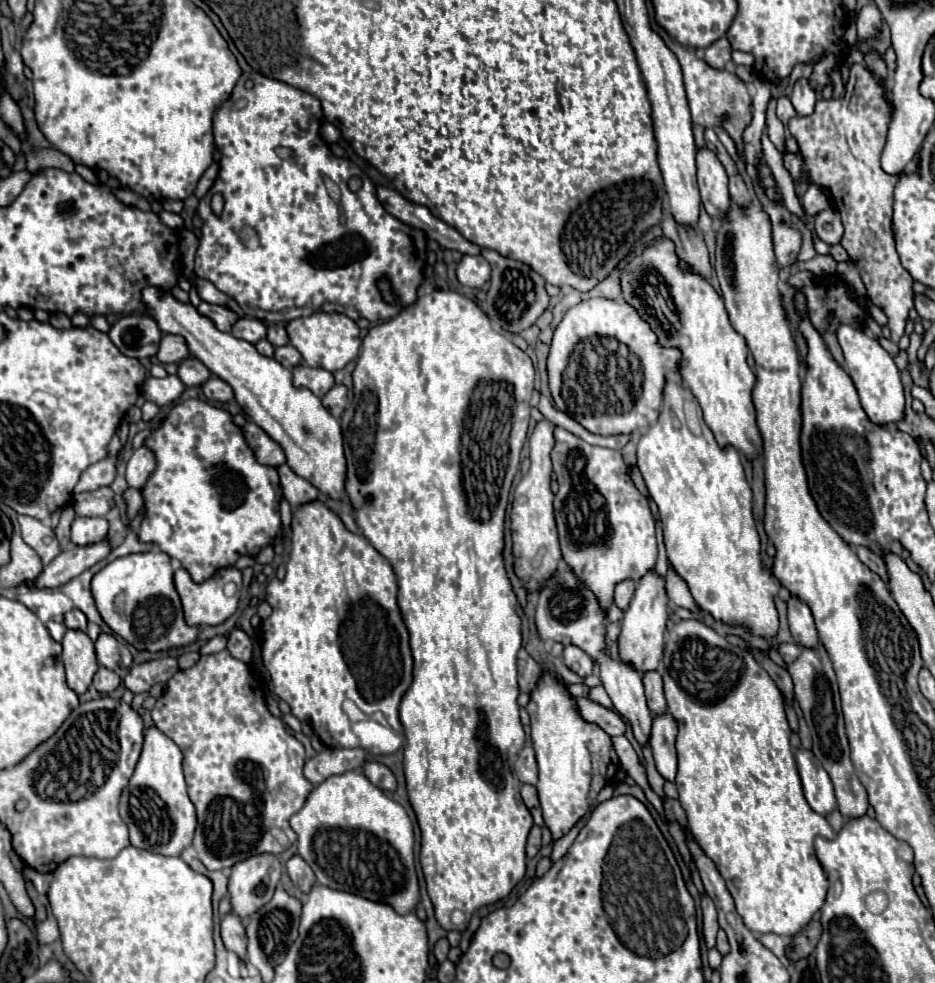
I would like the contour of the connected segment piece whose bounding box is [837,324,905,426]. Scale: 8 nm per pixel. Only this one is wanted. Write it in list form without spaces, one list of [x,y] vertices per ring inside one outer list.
[[[847,324],[839,326],[837,340],[845,354],[847,374],[851,376],[851,380],[859,392],[861,406],[867,412],[867,416],[871,418],[871,422],[875,422],[879,426],[901,422],[905,418],[905,396],[903,396],[903,386],[901,386],[901,374],[895,366],[893,358],[879,346],[877,340],[869,338],[865,332],[859,332]]]

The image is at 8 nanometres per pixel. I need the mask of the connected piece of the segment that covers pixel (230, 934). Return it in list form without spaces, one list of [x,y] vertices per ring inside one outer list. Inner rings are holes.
[[[227,914],[221,918],[221,938],[227,950],[235,952],[239,960],[245,962],[247,958],[247,936],[243,922],[235,914]]]

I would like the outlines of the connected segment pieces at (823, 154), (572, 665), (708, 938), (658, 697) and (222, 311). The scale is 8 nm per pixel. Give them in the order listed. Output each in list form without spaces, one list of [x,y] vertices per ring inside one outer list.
[[[855,64],[849,76],[845,96],[837,100],[819,100],[811,116],[791,118],[789,130],[799,142],[799,150],[805,158],[805,168],[809,172],[811,182],[831,192],[833,206],[839,210],[843,218],[843,226],[845,226],[845,236],[841,240],[841,246],[847,250],[851,262],[859,270],[869,300],[887,314],[891,340],[897,344],[909,320],[909,308],[913,308],[913,282],[915,280],[911,280],[911,274],[901,266],[901,260],[895,248],[895,232],[891,228],[895,180],[899,180],[903,172],[895,176],[887,176],[887,172],[883,172],[879,164],[879,156],[883,152],[883,140],[887,140],[887,120],[891,120],[891,100],[889,100],[887,88],[883,88],[883,84],[879,84],[879,80],[875,80],[875,76],[871,76],[871,72],[867,72],[863,64]]]
[[[565,646],[563,660],[565,660],[567,668],[573,670],[581,678],[585,678],[593,672],[593,660],[583,650],[579,650],[577,646]]]
[[[703,896],[701,908],[703,908],[703,940],[705,940],[705,946],[711,950],[711,948],[715,948],[715,936],[719,930],[717,910],[709,896]]]
[[[645,672],[643,674],[643,686],[645,686],[645,696],[649,710],[655,712],[667,712],[667,704],[663,698],[663,682],[659,672]]]
[[[201,302],[201,304],[197,306],[197,310],[199,310],[201,314],[205,314],[205,316],[209,316],[209,318],[215,322],[215,326],[217,326],[219,330],[223,330],[223,332],[231,332],[235,320],[239,320],[239,314],[237,314],[237,312],[233,312],[233,310],[227,308],[227,306],[219,306],[219,304]]]

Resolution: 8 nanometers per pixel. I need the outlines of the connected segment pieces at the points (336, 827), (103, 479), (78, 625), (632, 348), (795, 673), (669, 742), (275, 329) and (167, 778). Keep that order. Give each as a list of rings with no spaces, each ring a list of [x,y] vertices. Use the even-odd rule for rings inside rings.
[[[361,772],[329,776],[323,780],[323,784],[313,786],[305,806],[291,816],[291,828],[297,834],[299,856],[311,866],[319,884],[335,890],[345,890],[375,902],[385,902],[399,914],[415,910],[419,902],[419,882],[413,862],[413,824],[403,806],[391,800],[375,784],[371,784]]]
[[[113,458],[99,460],[97,464],[89,466],[83,472],[81,480],[75,486],[75,494],[79,494],[79,492],[91,492],[91,490],[101,488],[101,486],[109,486],[113,482],[113,478],[115,478],[115,472],[117,472],[117,468],[115,468],[115,460]]]
[[[73,608],[71,612],[65,614],[65,626],[67,626],[67,628],[73,628],[73,630],[85,632],[85,630],[87,630],[87,618],[85,618],[85,614],[83,614],[81,610]]]
[[[591,298],[573,306],[555,328],[547,358],[547,372],[549,390],[557,410],[565,412],[583,428],[599,436],[631,434],[633,430],[649,428],[659,418],[667,378],[669,374],[679,376],[679,348],[663,348],[659,340],[655,340],[655,332],[651,332],[651,326],[625,300]],[[567,374],[573,374],[575,382],[569,384]]]
[[[819,642],[813,648],[803,648],[801,656],[787,670],[789,670],[793,684],[795,684],[795,698],[799,702],[799,708],[803,710],[803,718],[811,730],[811,736],[813,736],[813,754],[817,756],[817,760],[823,764],[823,768],[831,776],[839,812],[847,820],[865,816],[865,812],[869,808],[867,790],[859,782],[859,778],[853,770],[851,758],[849,758],[849,742],[847,742],[845,724],[843,724],[839,686],[837,686],[833,664],[831,664],[831,658],[829,658],[825,646]]]
[[[669,714],[653,716],[651,748],[653,748],[657,772],[659,772],[667,782],[675,782],[675,776],[677,776],[675,736],[677,736],[677,724],[675,724],[675,720],[673,720]]]
[[[269,324],[269,330],[267,330],[267,340],[279,348],[279,346],[287,346],[289,344],[289,338],[287,338],[287,332],[283,326],[277,326],[277,324]]]
[[[149,728],[145,732],[141,758],[119,802],[119,814],[129,826],[129,840],[135,848],[163,856],[179,856],[191,846],[197,816],[187,794],[181,760],[183,754],[171,738],[167,738],[157,728]]]

